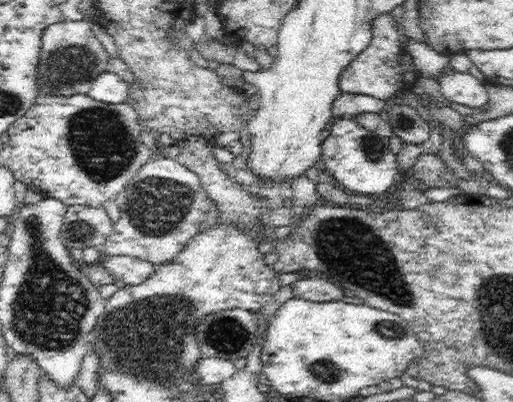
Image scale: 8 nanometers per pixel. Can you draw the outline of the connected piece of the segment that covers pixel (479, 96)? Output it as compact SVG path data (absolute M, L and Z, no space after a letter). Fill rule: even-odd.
M450 67L438 77L439 93L449 102L480 108L489 102L486 87L473 74L456 71Z

